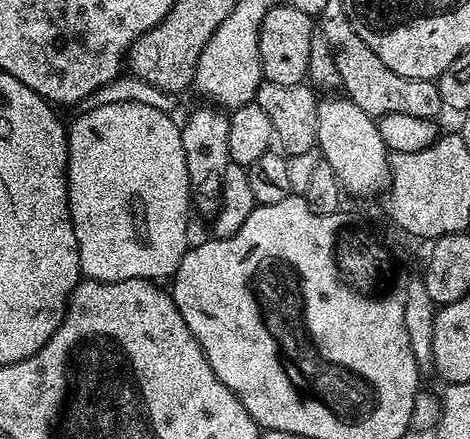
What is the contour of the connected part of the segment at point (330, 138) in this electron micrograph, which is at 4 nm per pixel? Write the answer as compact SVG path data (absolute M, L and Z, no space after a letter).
M345 97L323 98L318 105L317 150L332 165L343 192L350 195L374 195L385 192L390 182L390 155L380 137L375 116L364 113L360 105Z

